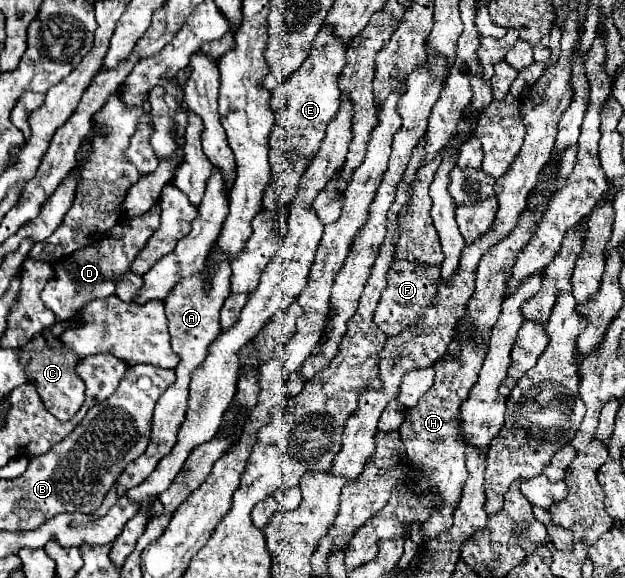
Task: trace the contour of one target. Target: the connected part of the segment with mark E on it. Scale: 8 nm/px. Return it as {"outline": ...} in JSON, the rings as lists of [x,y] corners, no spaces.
{"outline":[[[319,30],[311,52],[303,66],[291,74],[287,82],[283,82],[271,96],[271,108],[275,114],[275,126],[271,132],[271,150],[269,150],[269,162],[271,162],[271,182],[265,188],[263,194],[263,210],[273,214],[273,228],[275,236],[279,240],[287,234],[287,210],[283,206],[289,206],[297,196],[297,186],[319,152],[321,140],[325,138],[327,124],[335,118],[339,104],[341,104],[341,92],[337,88],[337,78],[341,70],[347,64],[347,46],[335,46],[335,38],[331,38],[331,30]]]}

